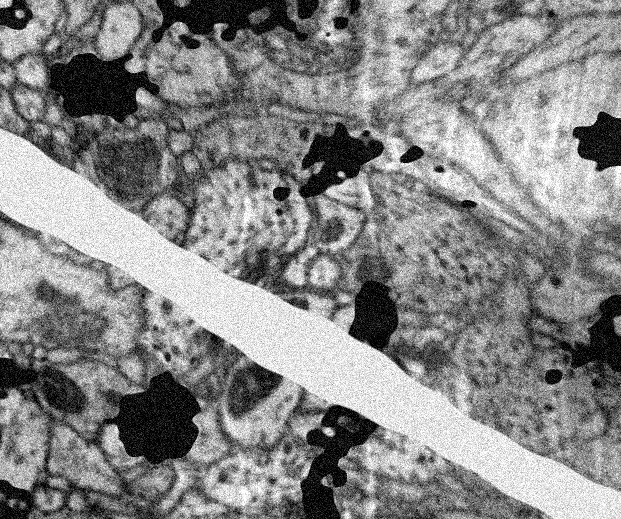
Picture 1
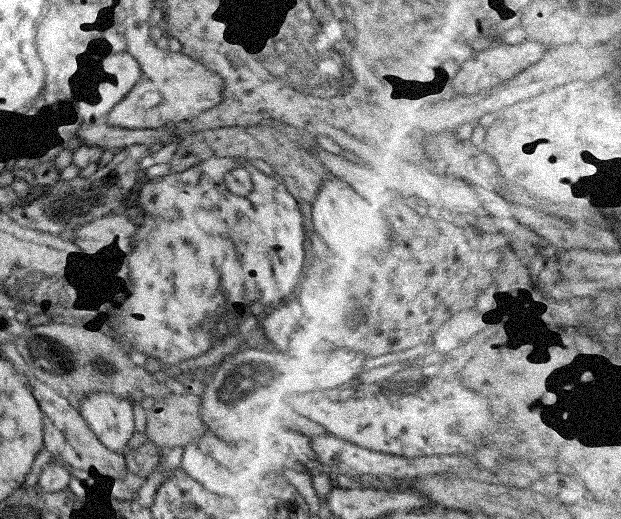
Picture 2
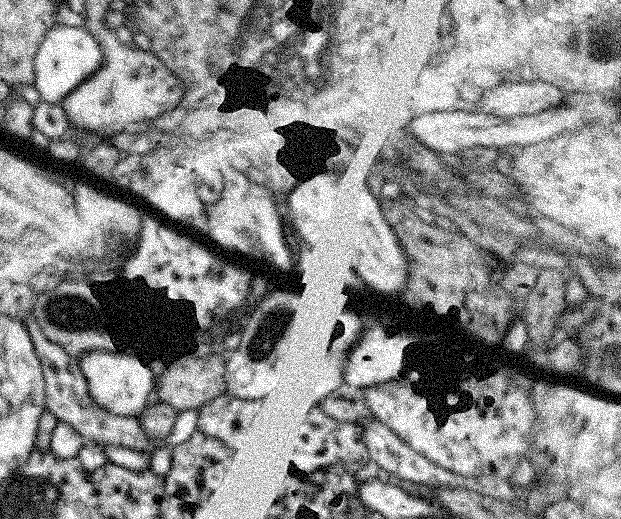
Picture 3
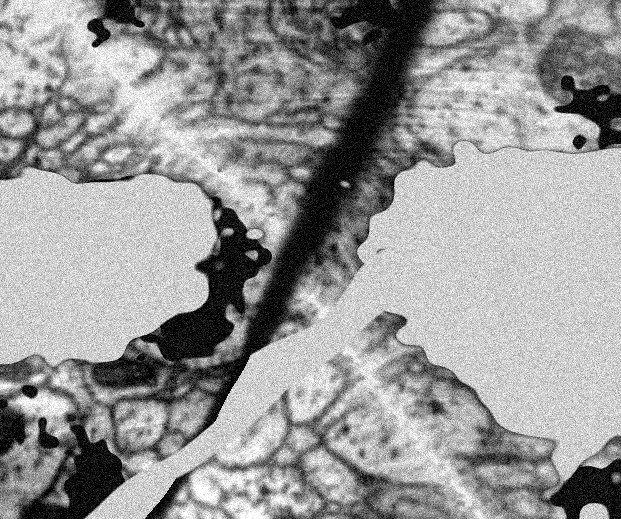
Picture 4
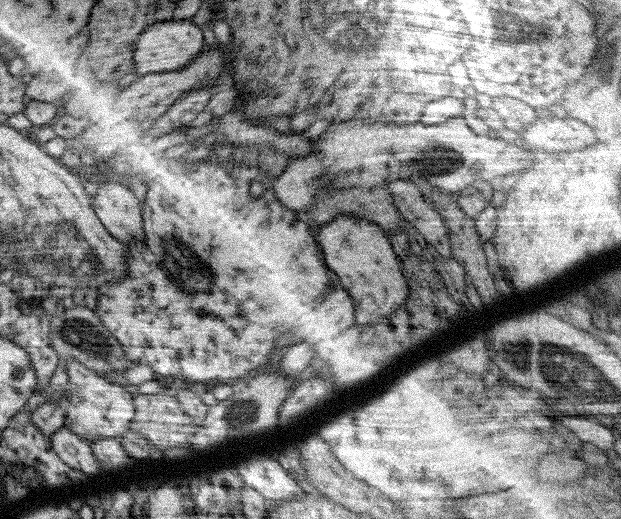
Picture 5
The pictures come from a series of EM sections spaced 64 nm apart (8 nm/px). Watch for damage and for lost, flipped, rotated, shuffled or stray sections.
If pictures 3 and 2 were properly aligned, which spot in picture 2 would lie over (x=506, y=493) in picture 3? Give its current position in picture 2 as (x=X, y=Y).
(x=481, y=469)

